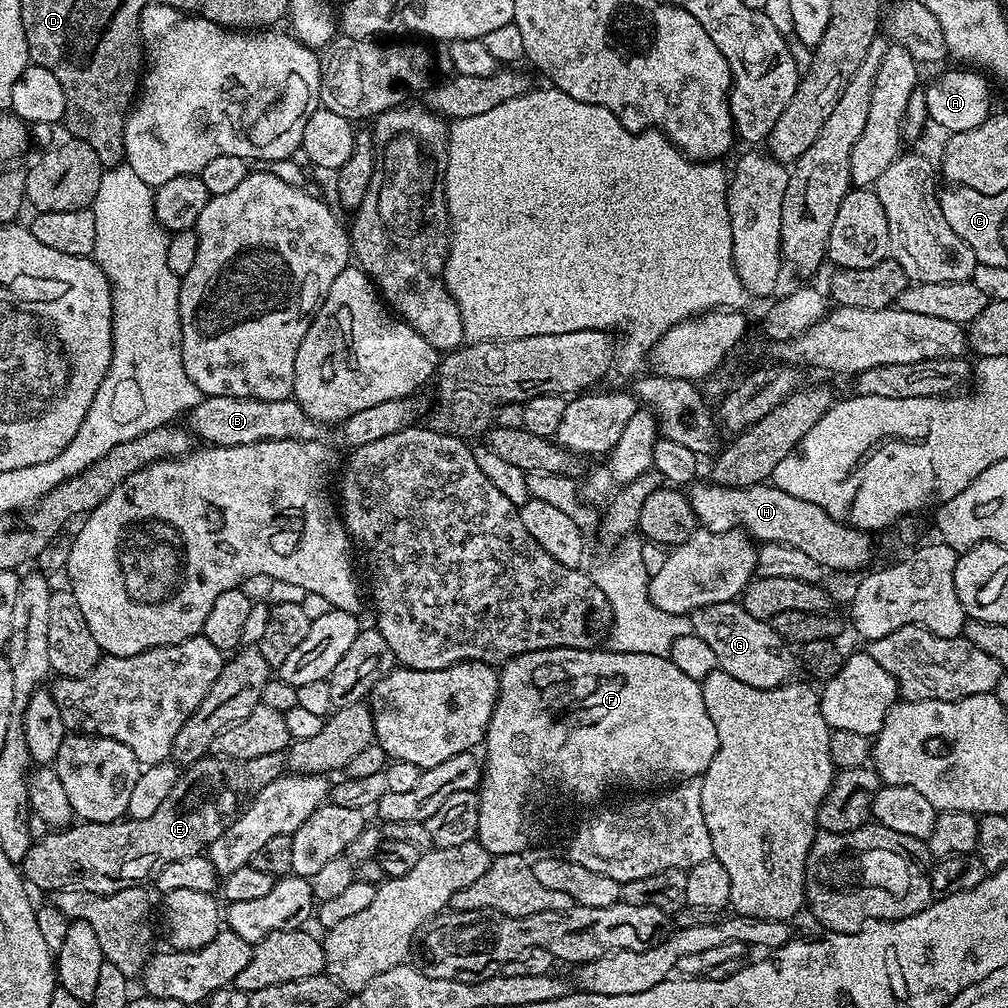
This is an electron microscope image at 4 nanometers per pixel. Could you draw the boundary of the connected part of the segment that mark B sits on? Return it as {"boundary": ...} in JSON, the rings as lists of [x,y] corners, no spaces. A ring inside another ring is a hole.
{"boundary":[[[204,396],[198,406],[187,413],[186,424],[193,437],[208,446],[252,445],[266,440],[314,440],[321,435],[317,421],[308,417],[302,406],[292,398],[259,400],[237,396]]]}

